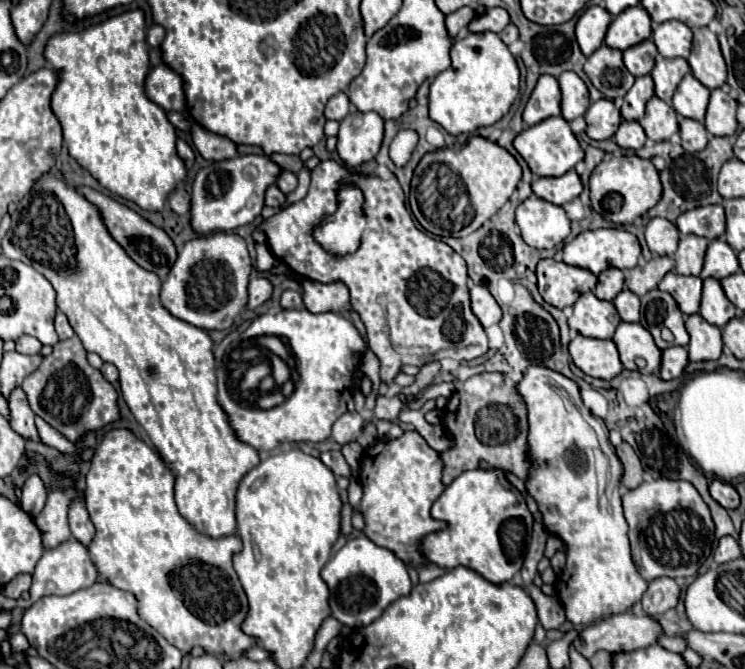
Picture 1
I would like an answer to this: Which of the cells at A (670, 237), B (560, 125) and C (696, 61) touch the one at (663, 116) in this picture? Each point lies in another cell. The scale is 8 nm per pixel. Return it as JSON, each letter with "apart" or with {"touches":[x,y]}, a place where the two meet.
{"A":"apart","B":"apart","C":"apart"}

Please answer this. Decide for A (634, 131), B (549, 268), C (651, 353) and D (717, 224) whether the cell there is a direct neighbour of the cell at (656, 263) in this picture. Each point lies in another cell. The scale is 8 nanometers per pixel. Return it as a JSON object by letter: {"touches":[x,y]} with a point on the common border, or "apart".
{"A":"apart","B":"apart","C":"apart","D":"apart"}

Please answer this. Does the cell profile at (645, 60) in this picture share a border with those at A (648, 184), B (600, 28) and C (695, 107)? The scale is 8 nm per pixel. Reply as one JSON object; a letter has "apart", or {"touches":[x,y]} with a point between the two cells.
{"A":"apart","B":"apart","C":"apart"}

